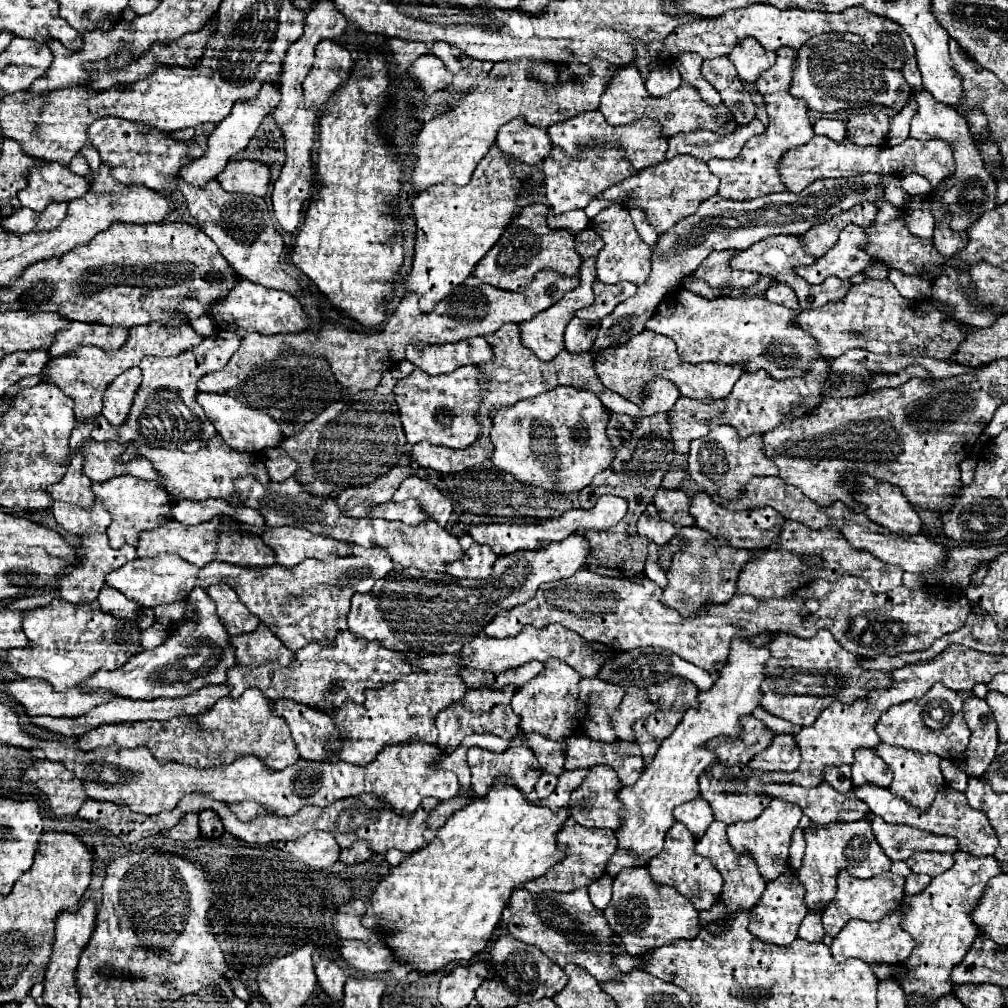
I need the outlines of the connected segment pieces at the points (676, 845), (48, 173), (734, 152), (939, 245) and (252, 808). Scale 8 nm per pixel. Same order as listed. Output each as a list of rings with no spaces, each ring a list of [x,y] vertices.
[[[674,823],[666,833],[664,849],[654,859],[650,859],[648,871],[654,883],[676,887],[698,911],[702,911],[708,909],[720,897],[722,875],[718,875],[718,869],[710,863],[710,859],[698,855],[694,847],[696,847],[696,837],[690,835],[684,823]]]
[[[52,161],[30,171],[28,187],[19,191],[17,196],[24,207],[42,211],[52,201],[72,201],[86,195],[88,189],[90,185],[86,177],[74,175],[60,163]]]
[[[752,119],[750,123],[746,123],[746,127],[738,125],[736,131],[732,131],[730,135],[714,135],[712,131],[692,131],[674,135],[668,139],[666,159],[672,159],[680,153],[694,155],[702,161],[710,161],[714,157],[734,159],[742,151],[744,143],[760,133],[762,133],[762,123],[758,119]]]
[[[948,219],[936,225],[934,231],[934,247],[942,257],[950,257],[958,253],[966,245],[966,233],[952,233],[948,227]]]
[[[254,801],[230,803],[228,807],[230,807],[230,809],[238,815],[238,819],[242,819],[242,821],[250,821],[250,819],[254,819],[256,815],[268,815],[268,813],[272,813],[272,811],[266,811],[264,807],[260,807],[258,803],[254,803]]]

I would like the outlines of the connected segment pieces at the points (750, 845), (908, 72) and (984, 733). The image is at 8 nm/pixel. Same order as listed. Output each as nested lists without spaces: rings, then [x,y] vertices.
[[[772,799],[770,805],[760,813],[758,819],[754,821],[740,821],[728,827],[728,841],[736,851],[750,851],[756,859],[756,865],[760,869],[760,875],[766,881],[776,879],[778,875],[782,875],[788,867],[786,867],[786,859],[788,859],[788,847],[790,847],[790,839],[792,839],[792,831],[798,827],[798,821],[802,817],[802,809],[794,803],[786,803],[780,799]]]
[[[908,59],[906,65],[902,67],[902,73],[904,73],[904,79],[908,81],[910,89],[920,91],[920,71],[916,67],[916,59]]]
[[[974,695],[964,701],[962,713],[972,731],[972,737],[966,751],[958,755],[956,765],[966,771],[966,775],[980,777],[994,759],[996,747],[1000,743],[998,727],[994,725],[994,715],[990,715],[990,707],[986,707],[986,701]]]

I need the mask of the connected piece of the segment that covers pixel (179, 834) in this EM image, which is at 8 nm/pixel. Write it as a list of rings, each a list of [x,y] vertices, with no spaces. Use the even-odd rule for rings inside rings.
[[[186,813],[184,819],[180,819],[172,829],[166,829],[162,835],[172,837],[176,841],[190,841],[200,837],[200,827],[198,827],[198,813]]]

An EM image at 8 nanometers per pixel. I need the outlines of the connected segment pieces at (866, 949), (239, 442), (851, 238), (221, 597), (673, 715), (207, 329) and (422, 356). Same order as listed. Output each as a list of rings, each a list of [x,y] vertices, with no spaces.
[[[902,907],[900,911],[892,911],[888,913],[884,919],[868,923],[868,921],[856,921],[850,919],[844,929],[838,933],[838,937],[834,937],[834,943],[830,945],[830,951],[834,955],[836,961],[846,961],[848,957],[858,957],[866,963],[892,963],[898,965],[902,961],[906,961],[910,957],[910,951],[914,949],[914,939],[910,939],[910,935],[906,931],[902,931],[902,919],[906,915],[906,907]]]
[[[198,393],[196,401],[202,405],[202,409],[206,411],[206,417],[214,423],[214,427],[218,429],[218,433],[222,435],[222,439],[234,447],[234,451],[240,453],[252,453],[252,455],[260,455],[264,449],[270,447],[278,447],[278,443],[282,443],[284,435],[280,431],[280,425],[266,413],[246,407],[242,405],[238,399],[230,397],[230,395],[218,395],[218,393]]]
[[[848,225],[842,229],[838,243],[820,259],[808,267],[796,267],[798,275],[808,283],[822,283],[826,277],[834,275],[840,279],[850,279],[862,273],[870,263],[882,263],[880,259],[866,253],[866,231],[858,225]]]
[[[214,585],[208,587],[206,593],[218,607],[218,617],[226,625],[230,635],[242,635],[250,633],[260,625],[260,619],[252,615],[238,599],[236,591],[230,585]]]
[[[678,677],[666,679],[666,681],[662,681],[662,683],[652,685],[652,687],[648,689],[648,693],[650,693],[650,699],[652,699],[654,703],[662,705],[662,707],[660,707],[658,713],[650,715],[648,719],[638,719],[638,721],[634,723],[636,743],[638,743],[640,749],[642,749],[644,765],[650,765],[650,761],[652,761],[654,755],[656,755],[658,745],[662,743],[664,737],[668,737],[668,735],[674,731],[674,727],[680,723],[684,711],[686,711],[688,707],[698,707],[698,689],[694,687],[694,683],[690,683],[690,681],[686,681],[686,679],[678,679]]]
[[[202,317],[202,319],[196,319],[196,321],[192,321],[190,323],[200,335],[204,335],[204,337],[210,337],[212,333],[216,333],[218,329],[214,327],[214,323],[212,323],[212,319],[210,317]]]
[[[474,337],[458,343],[430,345],[424,349],[408,345],[405,359],[414,363],[418,369],[426,371],[428,375],[440,375],[440,373],[450,373],[462,365],[488,363],[494,357],[488,341],[484,337]]]

